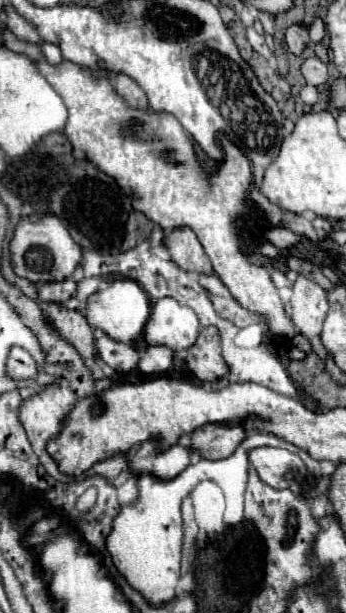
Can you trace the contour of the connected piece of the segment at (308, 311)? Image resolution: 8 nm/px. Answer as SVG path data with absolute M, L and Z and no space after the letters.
M297 279L293 285L291 307L293 307L293 323L311 341L313 351L321 359L325 359L327 349L323 347L321 337L319 337L321 325L323 325L325 315L329 311L325 289L309 279Z

